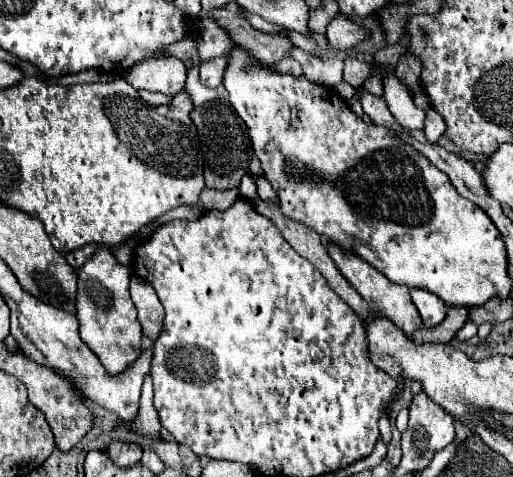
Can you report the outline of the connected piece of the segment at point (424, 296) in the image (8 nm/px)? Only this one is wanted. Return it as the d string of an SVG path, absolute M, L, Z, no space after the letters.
M413 288L411 298L413 298L413 302L421 314L423 326L431 328L431 326L437 326L439 322L443 322L445 314L447 314L447 306L435 294L431 294L429 290Z

